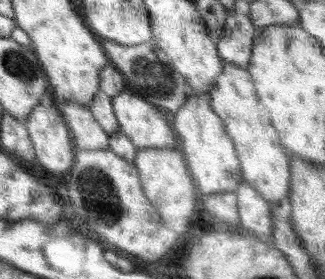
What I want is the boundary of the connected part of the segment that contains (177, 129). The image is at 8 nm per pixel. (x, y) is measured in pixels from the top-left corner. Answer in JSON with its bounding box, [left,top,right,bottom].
[170,95,242,196]

